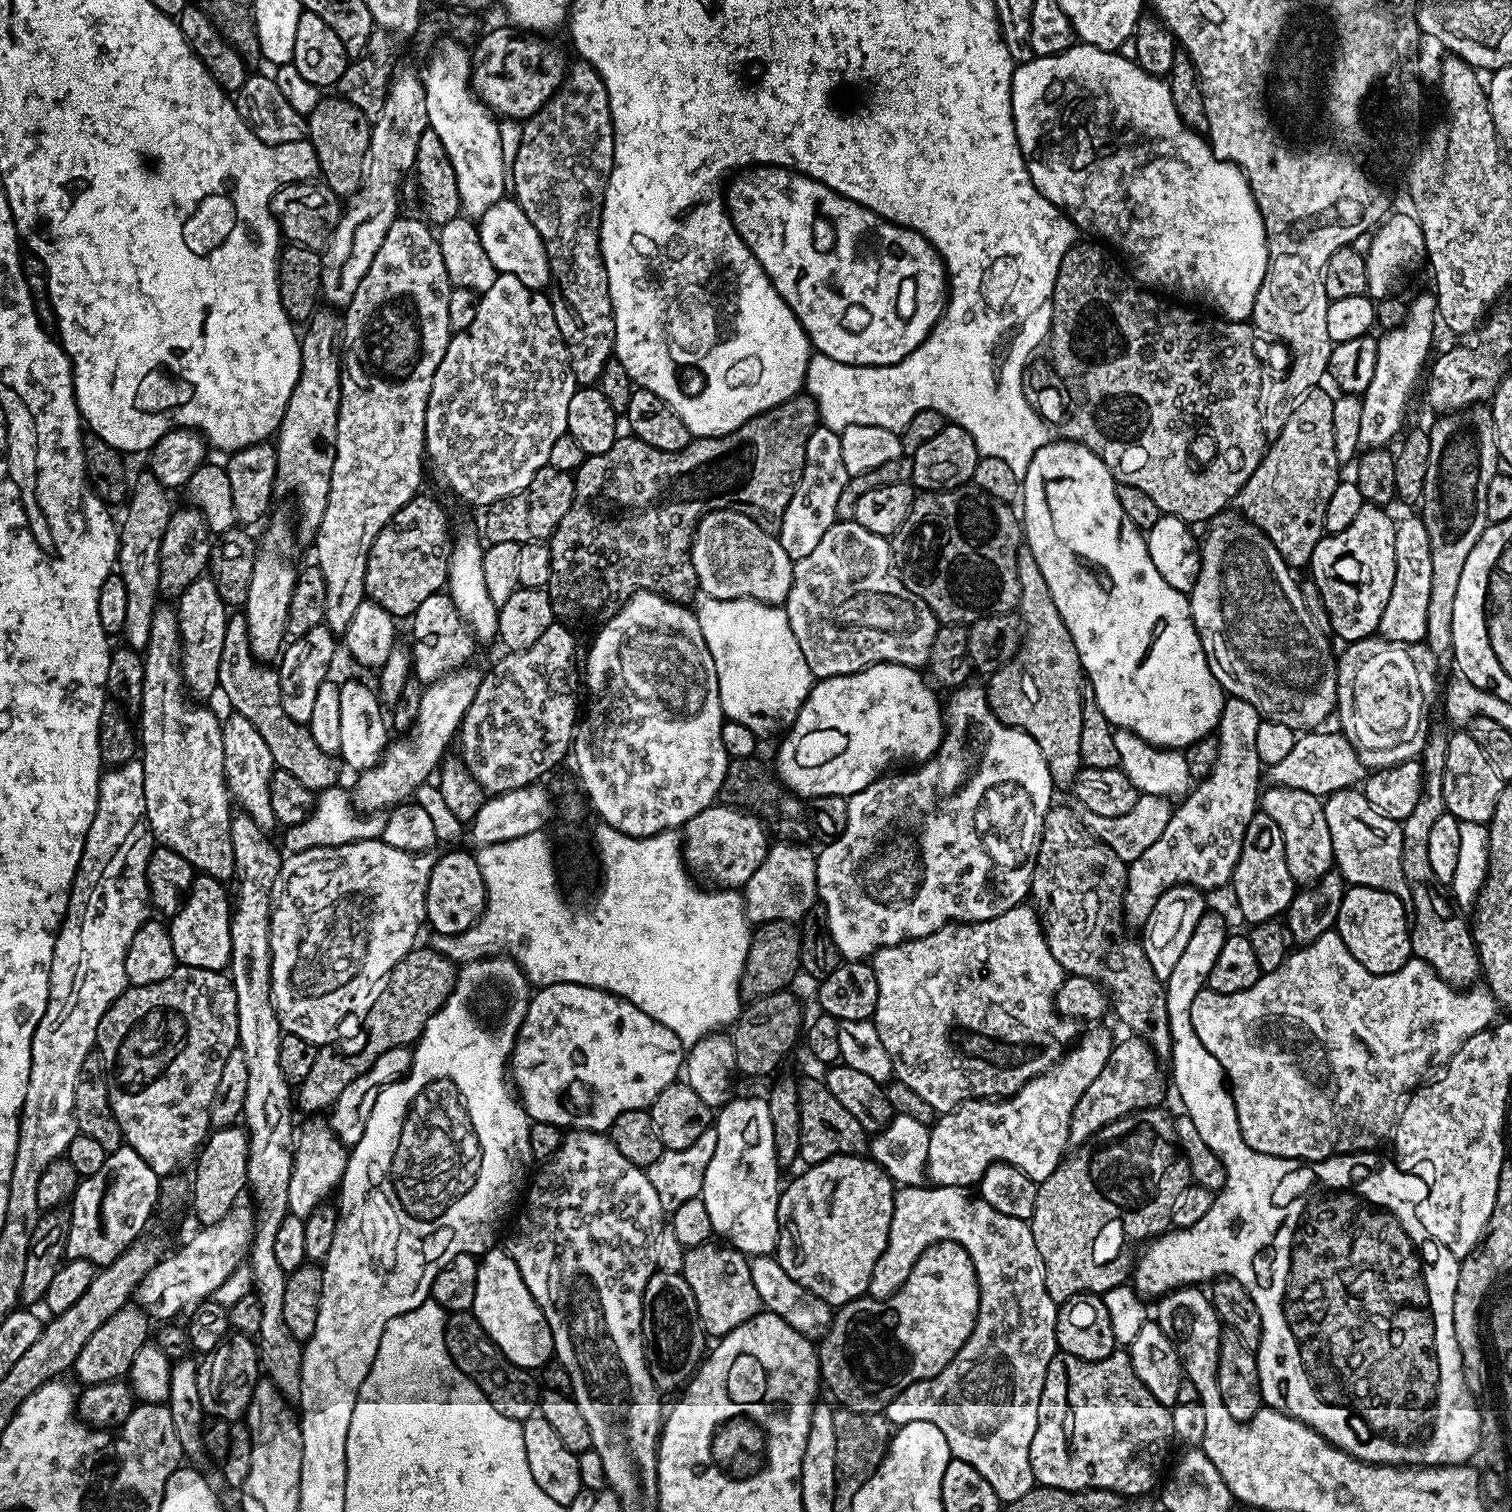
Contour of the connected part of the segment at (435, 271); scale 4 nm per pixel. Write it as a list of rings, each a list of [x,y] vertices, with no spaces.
[[[401,215],[390,230],[386,230],[386,238],[382,238],[382,246],[378,246],[378,254],[374,254],[370,270],[366,270],[366,278],[362,278],[342,316],[344,330],[336,457],[326,514],[322,514],[314,541],[320,576],[324,579],[323,623],[333,634],[347,632],[354,612],[366,599],[366,566],[374,538],[378,538],[378,534],[395,521],[398,510],[402,510],[406,502],[417,496],[424,480],[424,423],[430,386],[454,333],[450,326],[453,286],[448,281],[446,262],[442,262],[440,242],[437,233],[423,219],[420,220]]]

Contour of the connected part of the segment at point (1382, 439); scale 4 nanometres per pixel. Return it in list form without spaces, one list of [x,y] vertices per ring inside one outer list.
[[[1431,291],[1424,292],[1411,298],[1404,324],[1387,329],[1383,333],[1385,336],[1377,339],[1378,362],[1374,365],[1374,378],[1370,378],[1370,386],[1362,393],[1362,427],[1358,430],[1361,449],[1384,448],[1396,435],[1401,435],[1400,427],[1404,424],[1412,391],[1419,380],[1421,383],[1430,360],[1428,351],[1432,348],[1435,324],[1438,324],[1435,295]]]

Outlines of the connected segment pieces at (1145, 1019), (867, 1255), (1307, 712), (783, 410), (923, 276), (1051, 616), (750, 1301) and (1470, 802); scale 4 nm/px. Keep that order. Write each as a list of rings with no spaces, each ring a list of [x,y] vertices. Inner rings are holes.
[[[1056,806],[1048,811],[1044,819],[1044,833],[1040,836],[1040,849],[1032,865],[1032,891],[1030,893],[1030,900],[1039,915],[1039,919],[1042,921],[1042,940],[1046,945],[1047,955],[1049,952],[1065,968],[1063,970],[1065,973],[1096,981],[1110,997],[1111,1003],[1114,1005],[1114,1012],[1116,1008],[1117,1018],[1132,1031],[1129,1033],[1135,1034],[1137,1037],[1147,1041],[1153,1053],[1160,1054],[1160,1052],[1164,1052],[1164,1054],[1168,1054],[1172,1051],[1172,1031],[1168,1028],[1168,993],[1166,991],[1165,981],[1160,980],[1158,974],[1154,974],[1154,966],[1150,966],[1150,962],[1146,958],[1143,943],[1139,939],[1127,940],[1124,937],[1124,928],[1126,929],[1126,921],[1124,919],[1124,893],[1128,887],[1128,870],[1129,865],[1118,856],[1115,847],[1109,846],[1107,848],[1106,845],[1099,844],[1096,840],[1091,840],[1080,829],[1079,822],[1066,809]]]
[[[864,1154],[835,1156],[829,1160],[823,1160],[805,1167],[803,1170],[805,1172],[797,1180],[792,1180],[789,1184],[787,1181],[786,1187],[780,1193],[778,1214],[776,1215],[778,1218],[778,1238],[776,1239],[776,1251],[774,1253],[776,1261],[782,1266],[782,1270],[786,1270],[786,1274],[790,1274],[790,1278],[794,1278],[794,1282],[798,1282],[803,1288],[810,1290],[810,1294],[822,1298],[828,1304],[839,1306],[859,1301],[865,1295],[863,1292],[867,1288],[871,1289],[873,1287],[874,1262],[878,1262],[878,1258],[882,1258],[882,1250],[886,1250],[886,1242],[890,1234],[890,1218],[894,1210],[894,1182],[878,1167],[875,1160]]]
[[[1243,518],[1232,520],[1229,524],[1215,524],[1211,525],[1213,528],[1209,530],[1208,537],[1202,540],[1199,545],[1200,569],[1198,570],[1198,578],[1194,582],[1190,593],[1192,621],[1196,627],[1196,633],[1200,636],[1204,652],[1211,663],[1214,678],[1229,697],[1245,700],[1250,707],[1258,709],[1261,717],[1265,720],[1282,722],[1282,726],[1293,730],[1319,729],[1323,725],[1320,723],[1328,715],[1331,717],[1337,711],[1338,703],[1337,657],[1334,652],[1332,656],[1332,644],[1328,641],[1329,633],[1327,631],[1324,633],[1316,625],[1316,620],[1312,617],[1312,612],[1308,609],[1308,604],[1304,601],[1304,596],[1300,593],[1300,588],[1296,585],[1295,578],[1292,577],[1294,575],[1293,569],[1284,560],[1284,556],[1277,550],[1275,544],[1272,543],[1272,539],[1259,526]]]
[[[802,394],[793,395],[786,402],[782,402],[777,408],[771,408],[768,412],[758,414],[750,418],[738,430],[727,432],[724,436],[705,436],[693,439],[691,444],[687,444],[681,452],[667,452],[658,450],[646,442],[637,440],[631,434],[621,435],[606,450],[606,454],[589,456],[585,458],[580,468],[574,473],[576,481],[576,493],[572,499],[570,510],[562,518],[559,526],[553,530],[550,537],[550,547],[552,549],[552,582],[550,585],[550,595],[552,598],[552,611],[561,621],[571,622],[570,620],[580,620],[584,616],[584,607],[587,604],[608,604],[612,600],[612,592],[604,588],[607,584],[617,584],[620,588],[625,588],[625,593],[631,594],[637,590],[647,590],[658,592],[661,596],[667,596],[677,602],[687,601],[687,596],[691,597],[697,591],[696,575],[692,565],[692,534],[696,530],[696,525],[705,512],[710,512],[714,508],[734,508],[737,512],[746,514],[762,530],[776,534],[780,531],[780,523],[786,514],[786,506],[790,506],[790,498],[798,486],[800,476],[804,472],[804,459],[806,458],[806,446],[810,434],[821,423],[819,410],[816,408],[815,399],[812,395]]]
[[[753,166],[731,177],[726,188],[726,207],[730,223],[736,227],[738,234],[754,254],[754,258],[758,258],[762,270],[770,278],[770,282],[778,290],[778,294],[792,307],[792,313],[804,327],[804,333],[808,335],[811,347],[817,353],[832,358],[834,362],[857,364],[859,367],[897,364],[899,360],[911,354],[932,333],[932,327],[944,315],[946,269],[943,260],[936,255],[935,248],[929,244],[927,238],[912,228],[902,228],[898,224],[892,224],[889,220],[883,220],[869,208],[863,208],[862,205],[847,200],[834,190],[830,190],[830,186],[826,186],[814,178],[804,176],[800,172],[793,172],[790,168]]]
[[[1021,551],[1018,560],[1020,574],[1020,602],[1018,615],[1022,621],[1022,632],[1028,635],[1024,649],[1009,664],[1001,663],[996,672],[987,677],[988,704],[990,711],[1002,724],[1010,728],[1021,728],[1042,750],[1050,766],[1053,785],[1071,785],[1082,767],[1080,743],[1086,703],[1080,693],[1082,669],[1080,655],[1050,598],[1050,586],[1038,570],[1038,562],[1032,553]]]
[[[709,1242],[687,1249],[682,1275],[686,1278],[690,1290],[694,1290],[700,1324],[709,1337],[724,1336],[761,1311],[760,1295],[758,1286],[754,1286],[749,1257],[737,1248],[725,1246],[720,1242]]]
[[[1452,732],[1448,738],[1448,753],[1443,774],[1444,807],[1447,815],[1463,822],[1478,822],[1487,825],[1496,808],[1496,800],[1500,796],[1506,781],[1492,765],[1492,757],[1468,732]]]

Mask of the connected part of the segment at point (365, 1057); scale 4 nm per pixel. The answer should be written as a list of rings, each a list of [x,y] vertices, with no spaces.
[[[420,946],[409,952],[407,956],[402,957],[390,970],[374,1006],[370,1006],[370,1010],[362,1017],[364,1032],[358,1033],[349,1042],[348,1049],[345,1052],[339,1052],[336,1046],[324,1046],[317,1051],[314,1058],[314,1067],[310,1069],[310,1074],[306,1074],[304,1081],[299,1084],[298,1091],[294,1096],[299,1111],[301,1108],[304,1112],[312,1112],[308,1114],[320,1114],[323,1108],[324,1111],[331,1109],[332,1105],[336,1103],[338,1094],[342,1094],[342,1090],[346,1090],[346,1086],[350,1086],[350,1082],[354,1082],[354,1078],[363,1076],[378,1057],[386,1054],[386,1050],[415,1045],[424,1033],[424,1027],[428,1019],[448,1001],[448,996],[451,995],[452,988],[456,984],[457,971],[457,965],[439,950],[431,952],[430,949]]]

